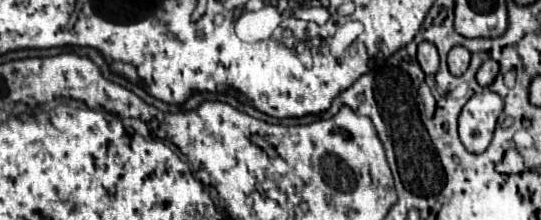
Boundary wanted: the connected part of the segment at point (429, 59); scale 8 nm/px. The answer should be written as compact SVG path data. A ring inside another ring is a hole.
M423 41L417 49L417 61L421 65L421 69L429 75L435 75L437 69L439 69L439 53L437 53L437 47L429 41Z

